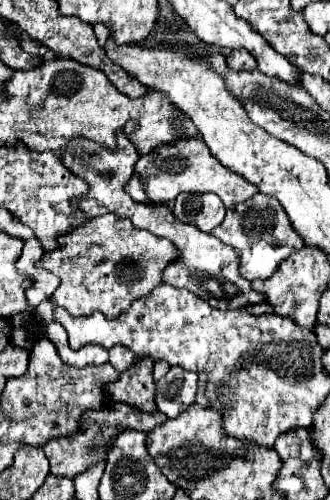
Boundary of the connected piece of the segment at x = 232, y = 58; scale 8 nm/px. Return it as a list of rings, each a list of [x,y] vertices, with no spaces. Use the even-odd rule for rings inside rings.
[[[235,49],[231,51],[231,55],[227,57],[227,65],[235,71],[253,71],[257,69],[257,61],[255,57],[251,57],[251,53],[247,53],[247,49]]]

